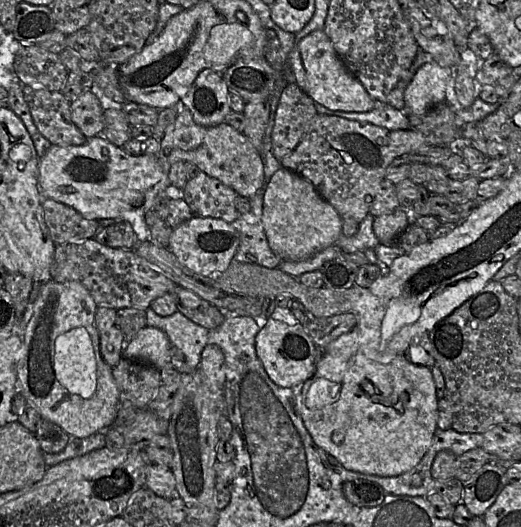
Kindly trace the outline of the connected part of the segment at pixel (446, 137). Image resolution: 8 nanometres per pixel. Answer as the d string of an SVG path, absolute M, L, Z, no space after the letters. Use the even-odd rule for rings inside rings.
M317 114L295 150L280 163L283 168L311 182L342 219L354 219L361 223L369 214L379 185L394 159L421 146L461 144L464 142L461 128L455 124L445 124L431 133L412 128L388 130L367 122Z

